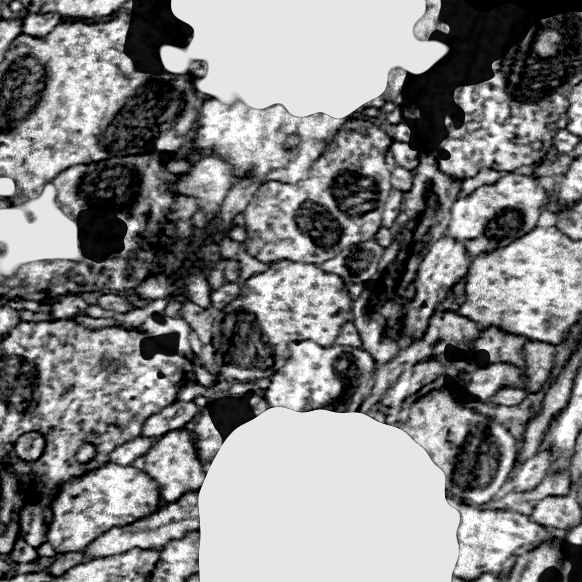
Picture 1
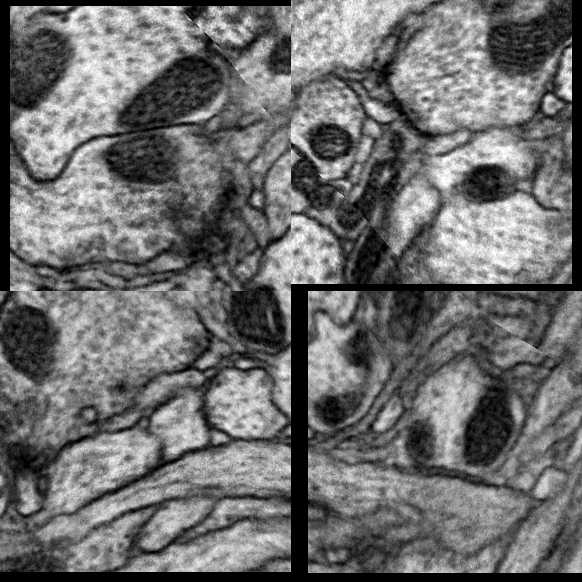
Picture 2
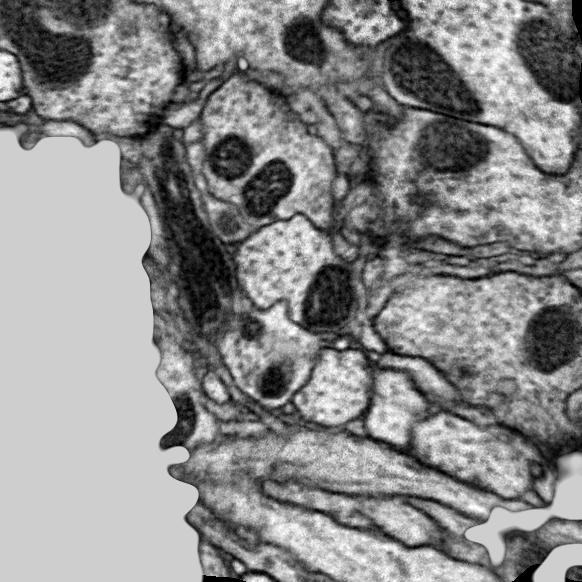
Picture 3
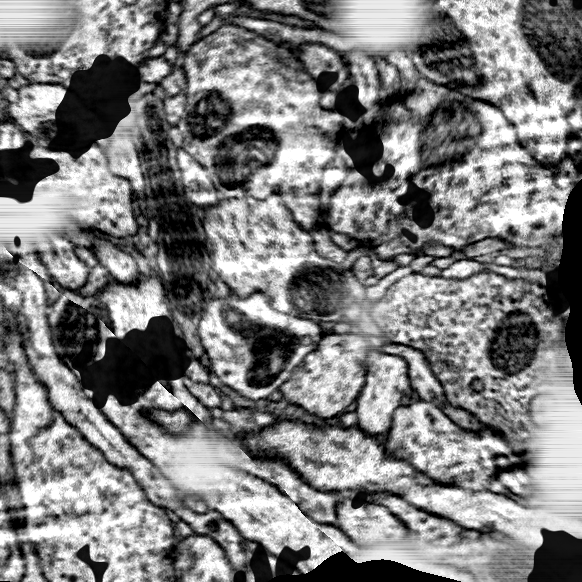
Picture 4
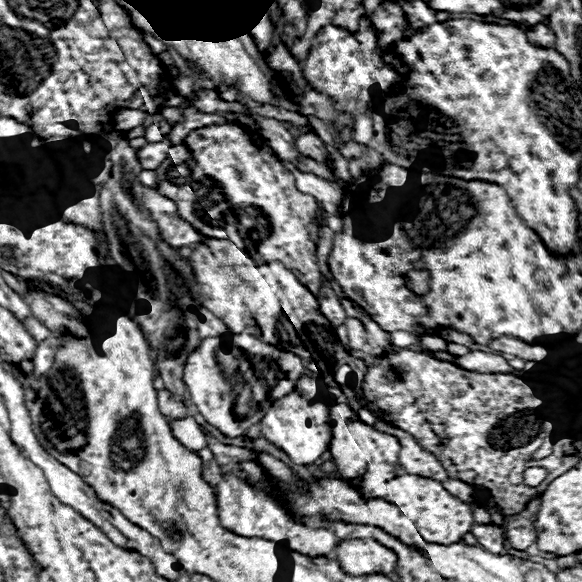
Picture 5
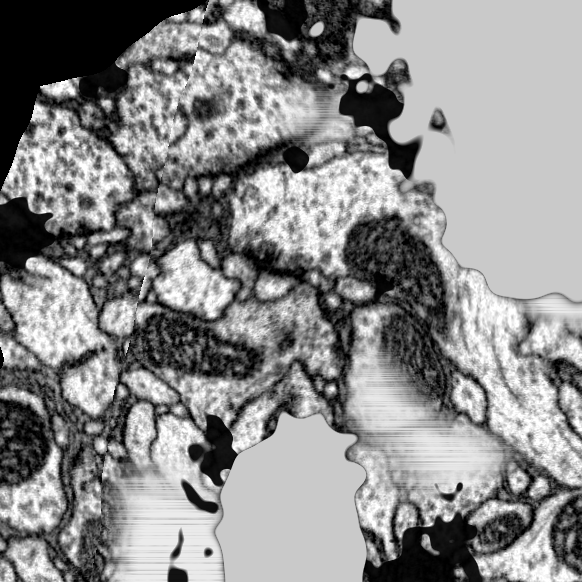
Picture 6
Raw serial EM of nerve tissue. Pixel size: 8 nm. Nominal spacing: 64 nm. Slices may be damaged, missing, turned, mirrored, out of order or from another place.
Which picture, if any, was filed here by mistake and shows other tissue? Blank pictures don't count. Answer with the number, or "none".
6

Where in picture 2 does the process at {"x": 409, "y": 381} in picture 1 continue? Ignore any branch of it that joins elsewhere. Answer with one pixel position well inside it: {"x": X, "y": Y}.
{"x": 451, "y": 346}

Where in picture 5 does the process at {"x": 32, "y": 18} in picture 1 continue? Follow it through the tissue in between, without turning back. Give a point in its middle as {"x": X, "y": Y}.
{"x": 541, "y": 36}

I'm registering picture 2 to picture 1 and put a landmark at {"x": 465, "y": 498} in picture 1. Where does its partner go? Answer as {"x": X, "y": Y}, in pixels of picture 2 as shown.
{"x": 471, "y": 476}

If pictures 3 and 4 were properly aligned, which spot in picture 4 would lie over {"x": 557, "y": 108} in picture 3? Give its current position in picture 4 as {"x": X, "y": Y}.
{"x": 555, "y": 86}

